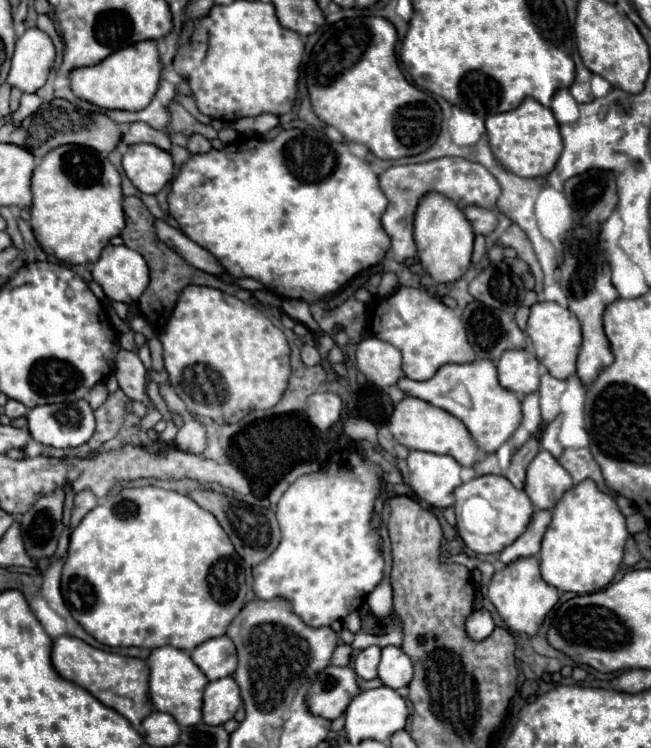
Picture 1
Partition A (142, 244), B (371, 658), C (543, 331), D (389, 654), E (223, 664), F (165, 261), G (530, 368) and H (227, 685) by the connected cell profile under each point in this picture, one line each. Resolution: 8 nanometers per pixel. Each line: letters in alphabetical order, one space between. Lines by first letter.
A F
B
C
D
E
G
H

